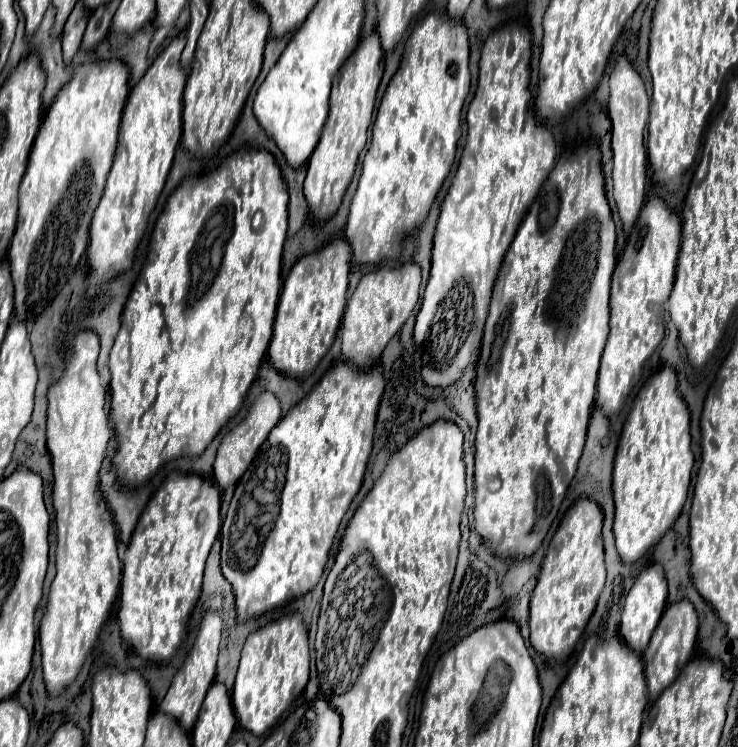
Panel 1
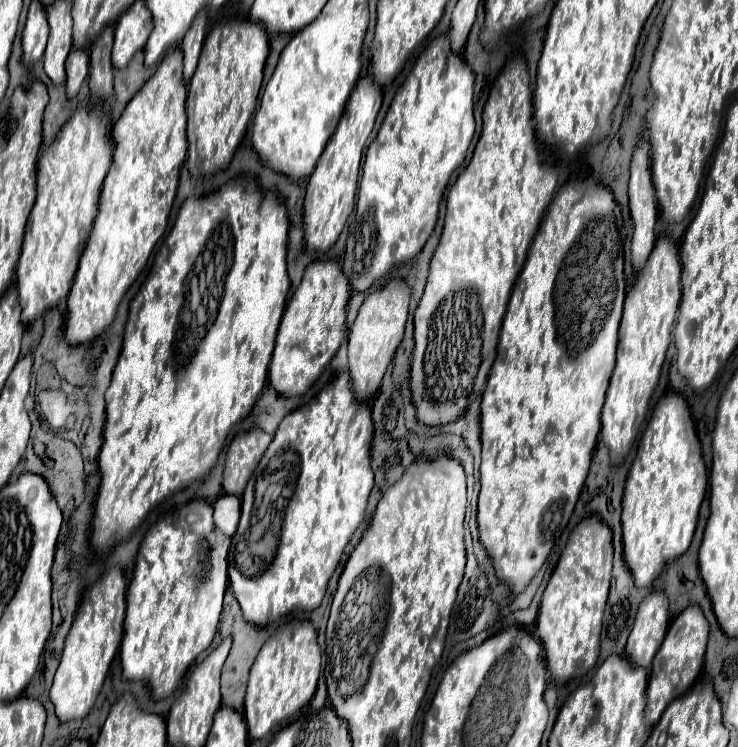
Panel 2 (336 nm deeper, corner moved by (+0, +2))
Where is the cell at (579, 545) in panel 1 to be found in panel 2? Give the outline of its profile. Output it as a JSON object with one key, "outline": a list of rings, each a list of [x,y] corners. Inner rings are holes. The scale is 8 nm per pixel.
{"outline":[[[585,517],[571,531],[559,563],[543,591],[537,633],[545,647],[547,669],[559,685],[573,677],[585,675],[597,663],[603,611],[611,581],[611,559],[611,529],[597,517]]]}

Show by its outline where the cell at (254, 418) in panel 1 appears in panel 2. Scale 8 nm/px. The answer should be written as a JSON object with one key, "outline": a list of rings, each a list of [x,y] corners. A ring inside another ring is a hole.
{"outline":[[[253,427],[251,431],[237,433],[227,449],[225,471],[223,471],[223,491],[227,495],[241,495],[251,473],[255,471],[259,459],[271,443],[271,435]]]}

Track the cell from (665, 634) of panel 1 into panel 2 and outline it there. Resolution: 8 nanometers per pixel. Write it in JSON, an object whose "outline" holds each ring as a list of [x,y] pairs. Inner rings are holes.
{"outline":[[[689,605],[671,623],[671,627],[665,635],[665,641],[659,647],[659,651],[653,659],[653,667],[651,667],[651,677],[649,677],[649,687],[647,687],[647,709],[645,709],[645,725],[649,725],[649,729],[659,721],[665,707],[673,699],[683,695],[693,685],[693,681],[697,679],[697,675],[701,671],[701,665],[703,665],[707,635],[709,635],[709,623],[703,617],[703,611],[701,611],[699,605]],[[673,673],[679,675],[679,683],[675,687],[671,685],[671,675]]]}

